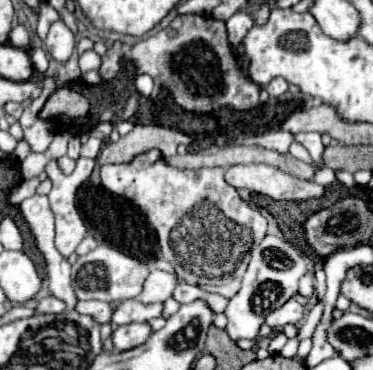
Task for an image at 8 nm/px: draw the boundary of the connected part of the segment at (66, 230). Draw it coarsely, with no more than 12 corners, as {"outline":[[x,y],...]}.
{"outline":[[78,157],[74,173],[56,161],[46,165],[56,215],[56,247],[76,251],[88,231],[76,195],[92,175],[96,159]]}

